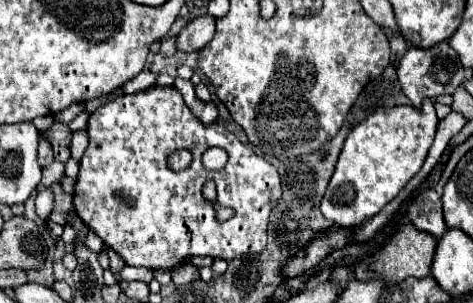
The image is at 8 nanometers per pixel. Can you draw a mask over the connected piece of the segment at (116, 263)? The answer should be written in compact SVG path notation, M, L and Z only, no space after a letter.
M109 249L107 254L110 260L110 270L114 274L114 277L117 280L117 282L121 282L120 272L125 266L125 263L123 259L120 257L120 255L116 253L114 250Z

